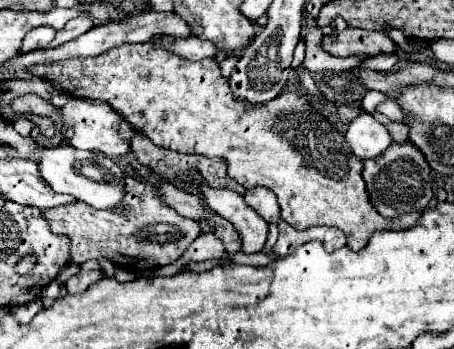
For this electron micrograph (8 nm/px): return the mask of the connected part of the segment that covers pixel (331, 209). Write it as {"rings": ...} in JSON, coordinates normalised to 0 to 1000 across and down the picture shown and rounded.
{"rings":[[[322,117],[304,129],[264,129],[216,163],[75,186],[66,192],[66,209],[115,232],[132,261],[159,278],[216,284],[238,295],[300,375],[326,387],[339,410],[348,410],[348,421],[383,427],[396,438],[445,438],[454,450],[493,450],[502,461],[502,501],[529,530],[537,530],[542,542],[581,530],[608,553],[612,587],[621,599],[621,628],[648,656],[736,645],[758,662],[767,708],[775,719],[797,719],[824,662],[903,656],[930,616],[930,605],[881,616],[872,628],[850,628],[833,616],[833,605],[824,605],[824,587],[815,582],[815,564],[806,559],[806,530],[797,513],[802,461],[767,438],[758,387],[736,375],[727,352],[670,278],[652,266],[626,266],[586,295],[515,289],[502,232],[485,215],[476,169],[445,169],[423,181],[379,158],[366,140],[335,135],[335,123]]]}

